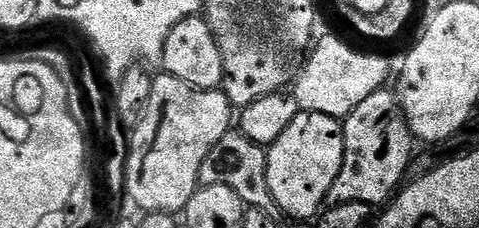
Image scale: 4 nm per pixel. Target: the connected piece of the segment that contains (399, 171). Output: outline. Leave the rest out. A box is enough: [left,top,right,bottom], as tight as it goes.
[328,88,415,208]

